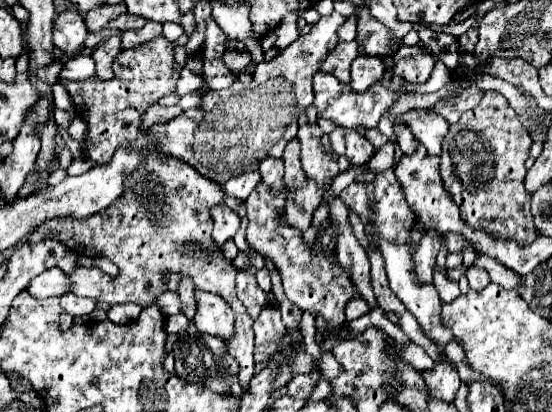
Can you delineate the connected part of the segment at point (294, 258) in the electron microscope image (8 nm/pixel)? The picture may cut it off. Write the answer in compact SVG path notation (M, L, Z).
M264 182L256 186L256 190L244 200L246 212L250 226L246 230L246 240L252 250L260 252L264 258L272 260L276 268L282 272L282 284L288 300L292 300L302 312L310 312L314 318L322 316L326 322L326 334L336 330L346 322L344 316L344 306L350 298L356 298L354 286L348 282L348 274L336 264L332 264L326 256L324 250L334 250L334 238L332 238L332 228L326 228L320 240L318 254L312 256L310 244L302 240L302 232L294 226L288 226L284 222L284 204L286 204L286 192L272 192Z

